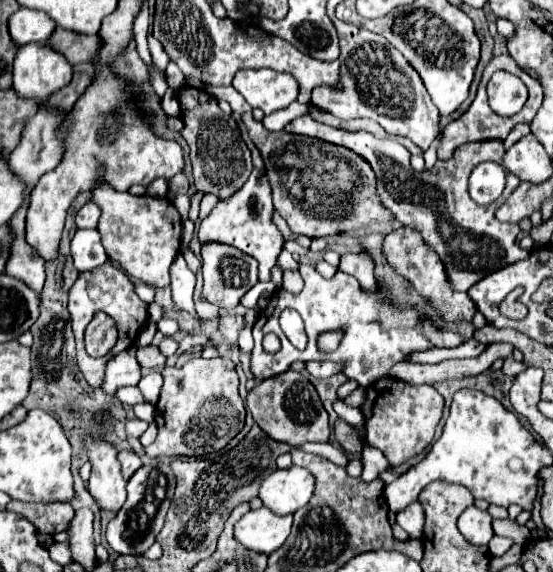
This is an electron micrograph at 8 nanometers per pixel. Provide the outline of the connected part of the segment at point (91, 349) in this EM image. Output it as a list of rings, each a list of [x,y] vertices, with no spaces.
[[[100,314],[86,328],[86,352],[92,358],[106,356],[116,344],[116,328],[110,316]]]

